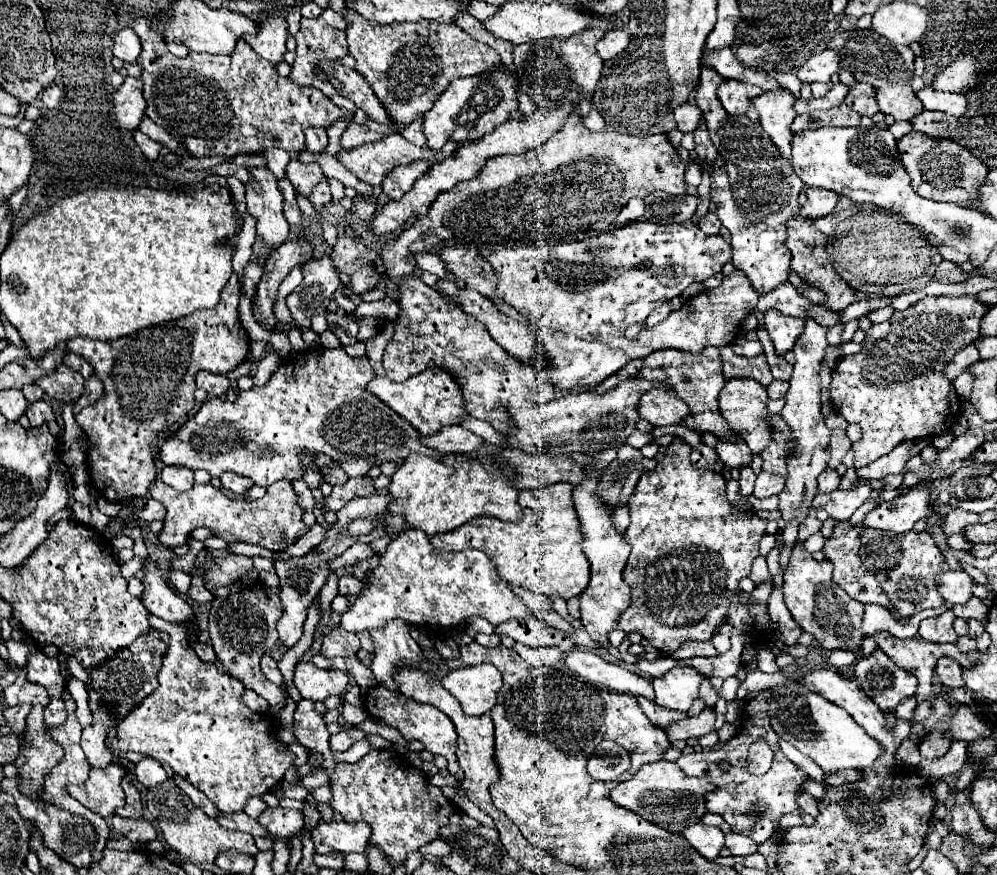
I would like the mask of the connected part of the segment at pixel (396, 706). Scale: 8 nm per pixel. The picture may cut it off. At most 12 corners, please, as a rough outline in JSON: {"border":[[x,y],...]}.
{"border":[[375,686],[365,694],[369,716],[405,740],[447,758],[463,780],[457,733],[449,716]]}

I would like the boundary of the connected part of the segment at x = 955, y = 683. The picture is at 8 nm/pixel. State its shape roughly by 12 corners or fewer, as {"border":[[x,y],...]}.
{"border":[[939,658],[935,672],[949,688],[963,688],[963,668],[953,658]]}

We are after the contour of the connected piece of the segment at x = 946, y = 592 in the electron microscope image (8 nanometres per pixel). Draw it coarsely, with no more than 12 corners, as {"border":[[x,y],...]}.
{"border":[[963,570],[935,576],[947,604],[971,598],[973,578]]}

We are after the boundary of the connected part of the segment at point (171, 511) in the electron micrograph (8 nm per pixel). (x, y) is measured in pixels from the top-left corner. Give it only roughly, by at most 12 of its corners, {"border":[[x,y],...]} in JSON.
{"border":[[157,480],[167,508],[159,542],[193,528],[225,542],[285,552],[307,534],[289,480],[261,500],[231,500],[213,484],[177,492]]}

